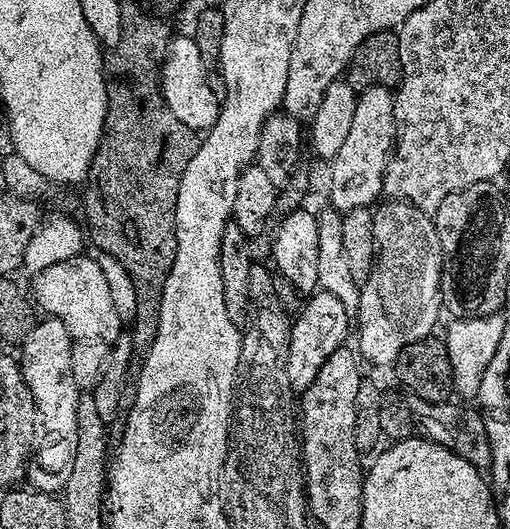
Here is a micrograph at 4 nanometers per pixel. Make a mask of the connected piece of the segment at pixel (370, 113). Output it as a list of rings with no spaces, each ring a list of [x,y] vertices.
[[[376,84],[373,88],[363,89],[357,95],[354,106],[354,119],[350,125],[350,131],[342,150],[330,161],[333,172],[333,182],[331,183],[331,207],[343,214],[355,208],[367,208],[375,205],[376,199],[381,199],[384,190],[384,177],[388,175],[388,158],[393,155],[396,142],[396,119],[394,110],[398,106],[397,101],[392,101],[392,96],[387,87]]]

